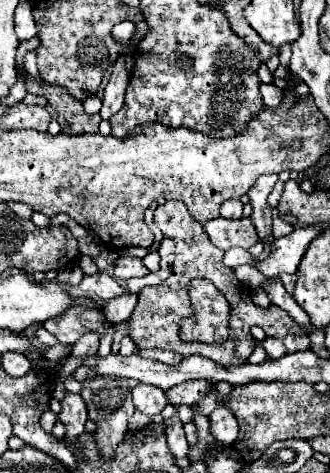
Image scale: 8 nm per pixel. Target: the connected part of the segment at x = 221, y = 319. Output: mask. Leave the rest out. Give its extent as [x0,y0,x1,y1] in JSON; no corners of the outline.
[180,280,230,344]

